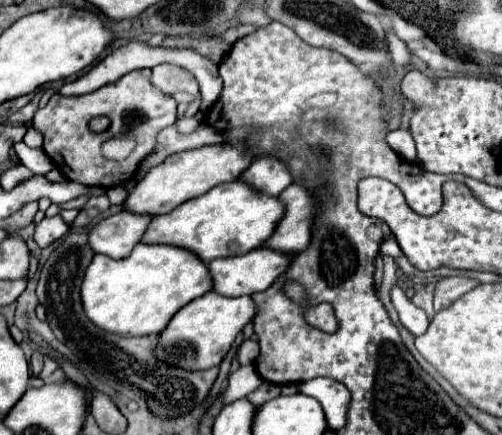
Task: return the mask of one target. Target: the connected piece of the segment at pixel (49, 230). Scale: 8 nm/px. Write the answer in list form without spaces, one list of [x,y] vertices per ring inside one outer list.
[[[45,217],[37,227],[35,227],[35,243],[43,249],[61,239],[69,227],[59,219],[59,217]]]

